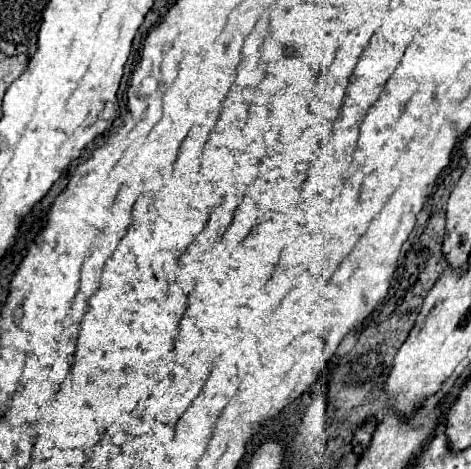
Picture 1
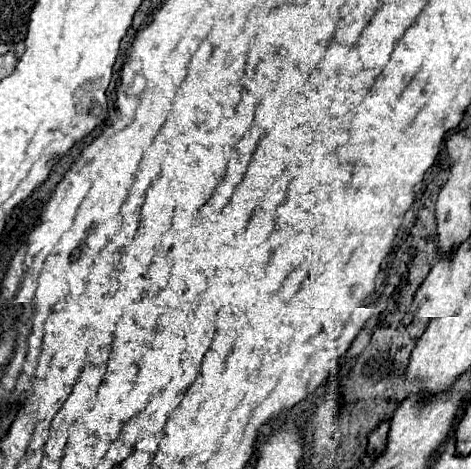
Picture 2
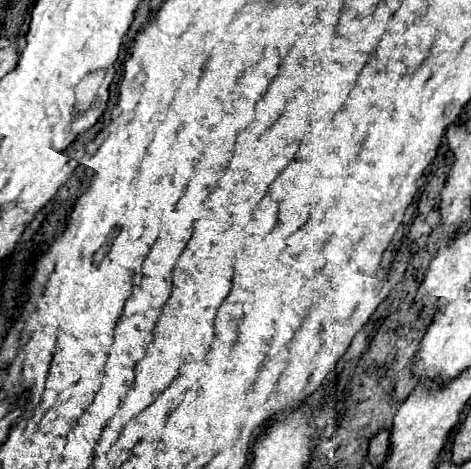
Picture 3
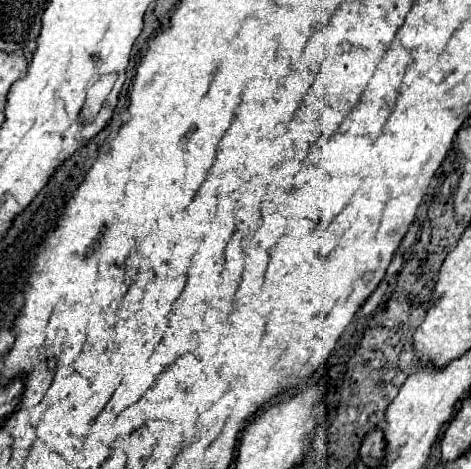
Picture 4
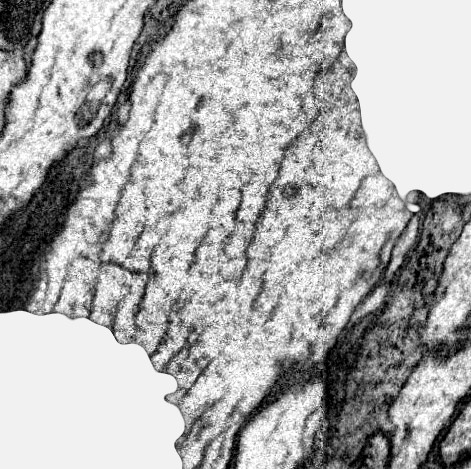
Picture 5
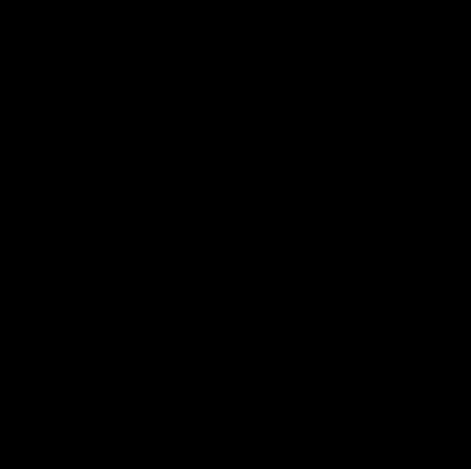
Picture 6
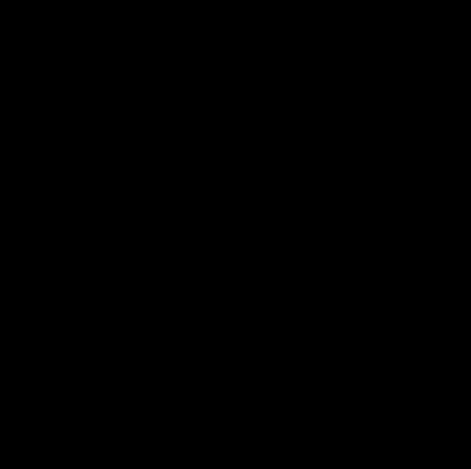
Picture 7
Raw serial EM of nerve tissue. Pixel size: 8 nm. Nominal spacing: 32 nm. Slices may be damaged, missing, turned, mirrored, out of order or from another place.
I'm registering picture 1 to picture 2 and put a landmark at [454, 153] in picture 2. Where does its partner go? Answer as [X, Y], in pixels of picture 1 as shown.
[466, 153]

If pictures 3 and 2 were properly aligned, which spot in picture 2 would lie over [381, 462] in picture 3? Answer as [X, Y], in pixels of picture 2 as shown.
[383, 457]

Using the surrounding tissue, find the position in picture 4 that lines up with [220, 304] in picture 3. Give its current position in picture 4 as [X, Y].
[210, 299]

